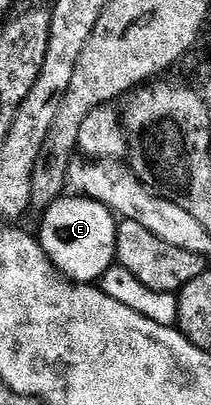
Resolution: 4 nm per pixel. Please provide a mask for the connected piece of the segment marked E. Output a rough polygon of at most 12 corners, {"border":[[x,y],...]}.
{"border":[[63,195],[36,233],[54,268],[101,282],[118,256],[118,221],[85,195]]}

